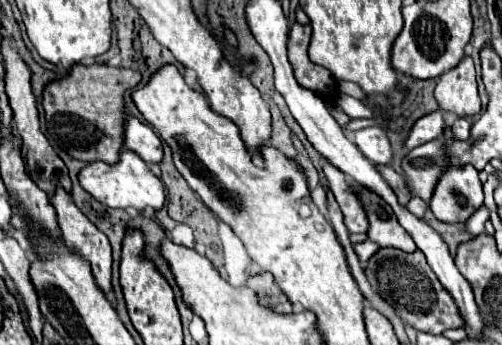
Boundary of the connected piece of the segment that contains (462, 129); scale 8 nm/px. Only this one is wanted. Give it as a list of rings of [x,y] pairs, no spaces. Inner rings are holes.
[[[458,118],[452,123],[452,131],[456,140],[466,140],[470,135],[470,121],[465,118]]]

